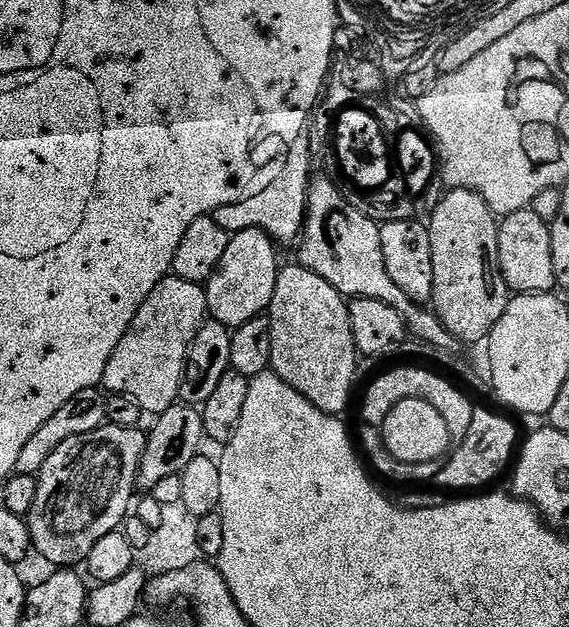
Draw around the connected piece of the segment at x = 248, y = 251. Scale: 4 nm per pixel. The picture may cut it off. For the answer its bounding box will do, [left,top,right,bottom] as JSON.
[205,228,281,330]

